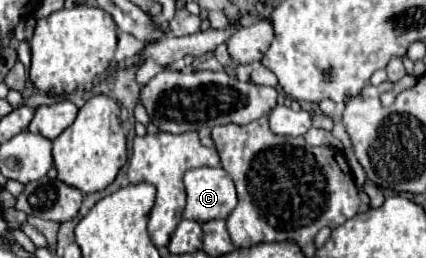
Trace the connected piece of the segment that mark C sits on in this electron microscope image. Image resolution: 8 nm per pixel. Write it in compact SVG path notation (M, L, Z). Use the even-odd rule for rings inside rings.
M197 167L189 169L183 177L187 191L185 219L199 223L211 219L227 219L237 205L235 185L223 167Z

